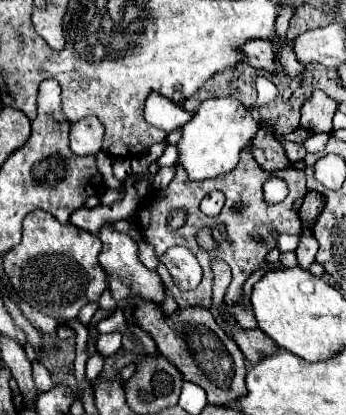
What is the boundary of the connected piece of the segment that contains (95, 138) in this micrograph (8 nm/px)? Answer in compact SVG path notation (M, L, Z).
M85 117L83 121L71 123L69 145L75 155L95 155L101 149L103 125L95 117Z

